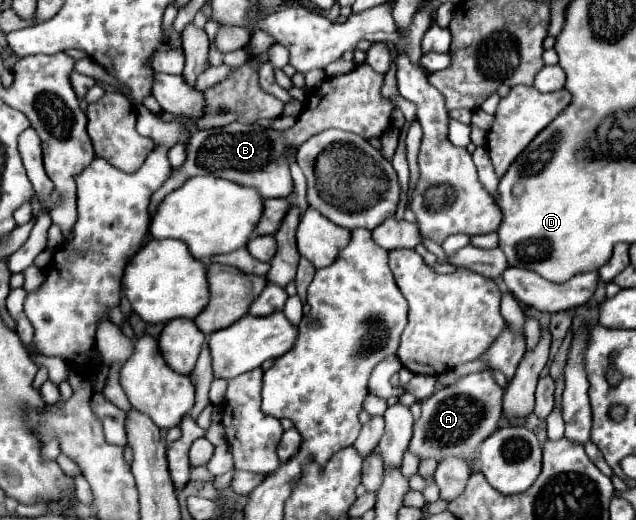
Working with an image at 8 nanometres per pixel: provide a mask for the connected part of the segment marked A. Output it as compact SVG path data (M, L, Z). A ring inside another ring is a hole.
M490 370L468 374L456 384L440 388L422 402L422 416L414 424L410 450L420 458L432 456L438 462L448 456L462 456L470 460L472 470L476 470L474 462L478 446L498 428L498 420L502 416L502 396L504 388L494 382Z

